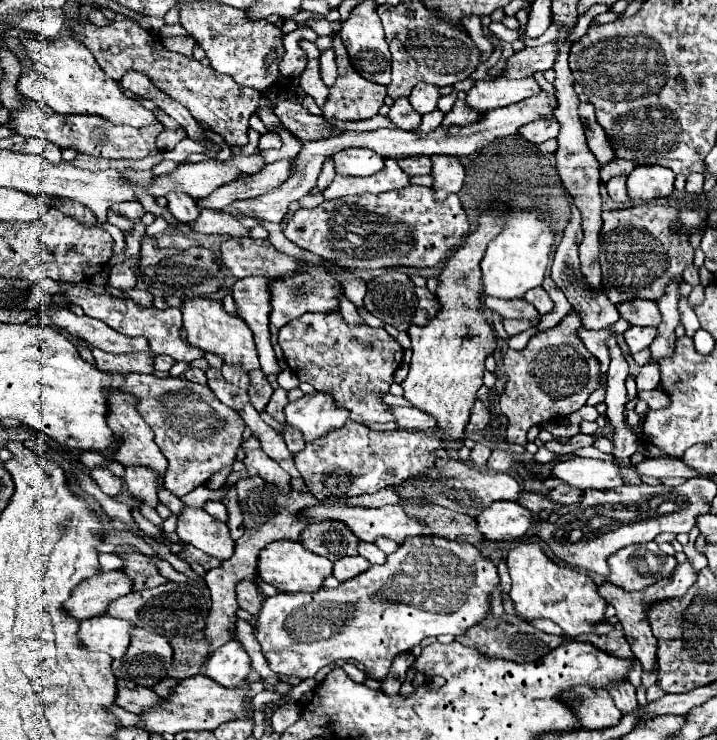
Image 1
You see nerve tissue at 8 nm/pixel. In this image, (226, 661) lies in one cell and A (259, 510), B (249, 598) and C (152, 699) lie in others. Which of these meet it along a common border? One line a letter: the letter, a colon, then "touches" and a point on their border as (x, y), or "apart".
A: touches (218, 648)
B: apart
C: apart

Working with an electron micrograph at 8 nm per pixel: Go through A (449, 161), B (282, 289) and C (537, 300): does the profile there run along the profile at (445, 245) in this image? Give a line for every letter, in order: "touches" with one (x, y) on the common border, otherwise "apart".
A: touches (437, 198)
B: touches (332, 261)
C: apart

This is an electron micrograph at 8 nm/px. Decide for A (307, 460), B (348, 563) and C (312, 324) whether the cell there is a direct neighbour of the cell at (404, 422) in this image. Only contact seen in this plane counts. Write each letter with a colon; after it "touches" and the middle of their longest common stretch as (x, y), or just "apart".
A: touches (414, 432)
B: apart
C: touches (391, 414)

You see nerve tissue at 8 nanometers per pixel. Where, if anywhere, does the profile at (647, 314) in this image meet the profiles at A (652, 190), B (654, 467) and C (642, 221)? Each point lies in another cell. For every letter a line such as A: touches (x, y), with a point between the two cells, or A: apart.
A: apart
B: apart
C: touches (637, 298)

